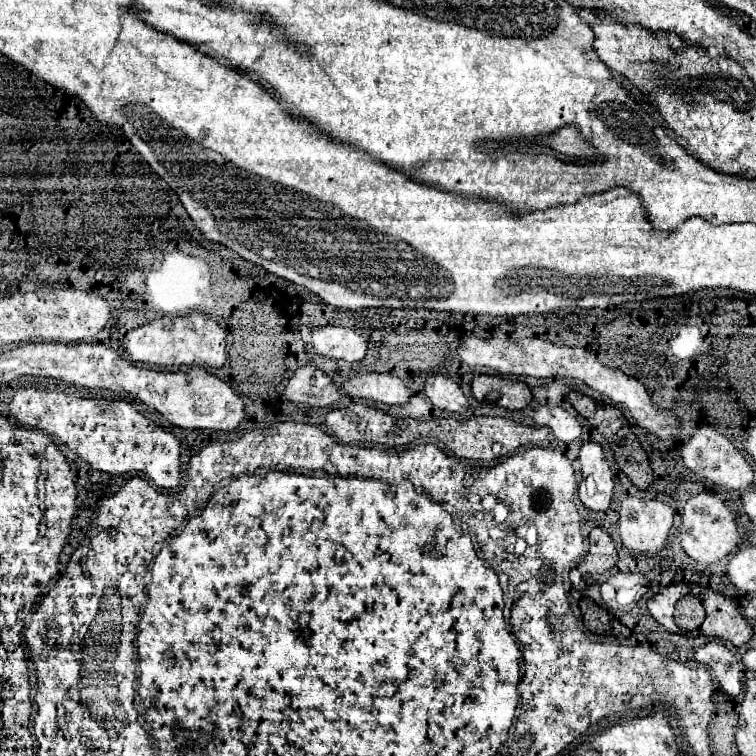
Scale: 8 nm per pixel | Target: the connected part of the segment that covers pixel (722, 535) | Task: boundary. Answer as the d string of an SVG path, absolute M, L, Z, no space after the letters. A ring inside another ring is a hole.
M698 494L692 496L682 512L682 532L680 532L680 542L684 546L684 552L698 560L698 562L718 562L726 560L730 562L733 558L736 544L738 544L738 526L732 516L732 512L724 506L724 502L716 494ZM729 554L729 555L728 555ZM723 558L723 559L722 559Z

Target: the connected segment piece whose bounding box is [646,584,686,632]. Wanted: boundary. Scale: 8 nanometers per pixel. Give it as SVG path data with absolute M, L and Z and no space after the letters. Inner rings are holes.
M674 584L662 588L654 598L648 600L648 610L654 616L658 624L662 624L670 632L678 632L678 626L674 624L674 604L678 598L686 594L686 584Z

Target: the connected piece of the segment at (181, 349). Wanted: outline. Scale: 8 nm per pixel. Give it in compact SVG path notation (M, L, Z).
M192 312L180 318L160 318L130 330L126 340L126 352L132 362L146 362L158 366L222 368L228 360L228 338L224 328L216 320Z

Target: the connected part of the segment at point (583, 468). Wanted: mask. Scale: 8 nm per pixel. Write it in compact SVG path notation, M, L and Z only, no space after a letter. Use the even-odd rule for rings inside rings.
M586 442L580 450L580 500L590 510L608 510L612 502L614 476L604 450L596 442Z

